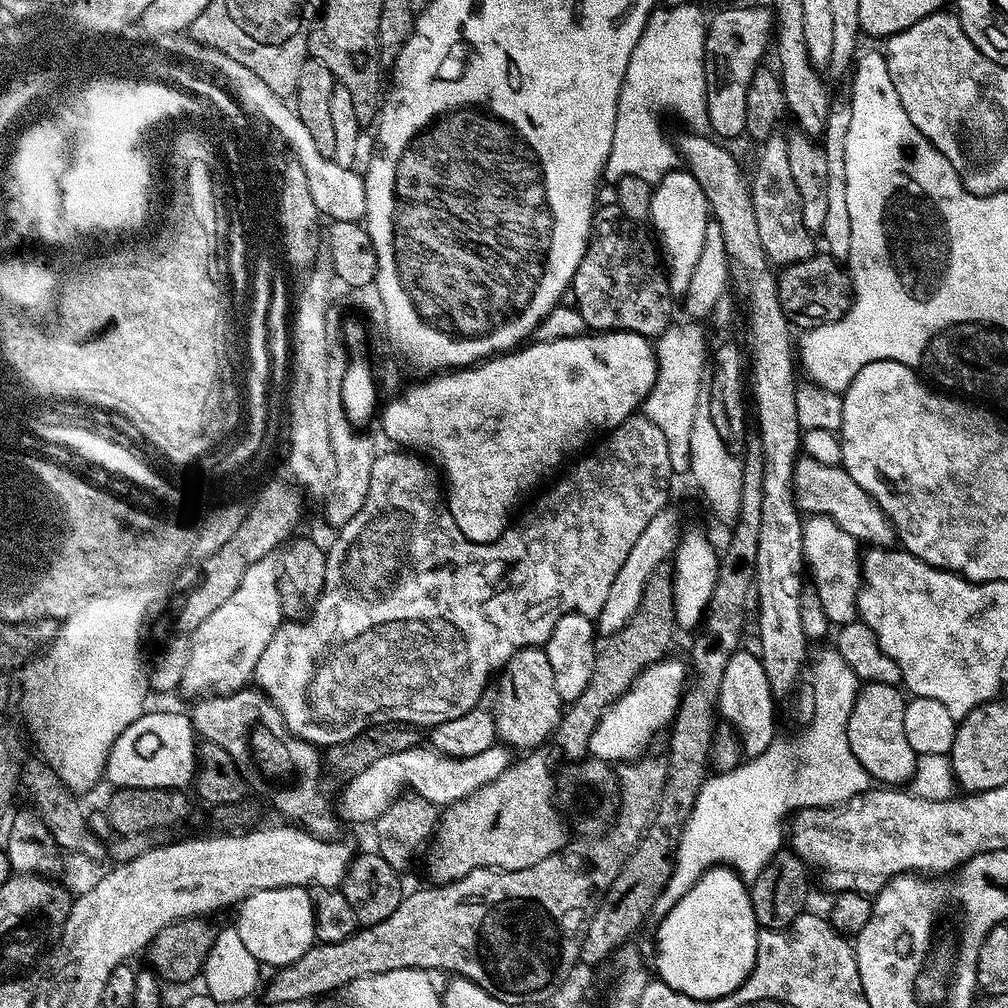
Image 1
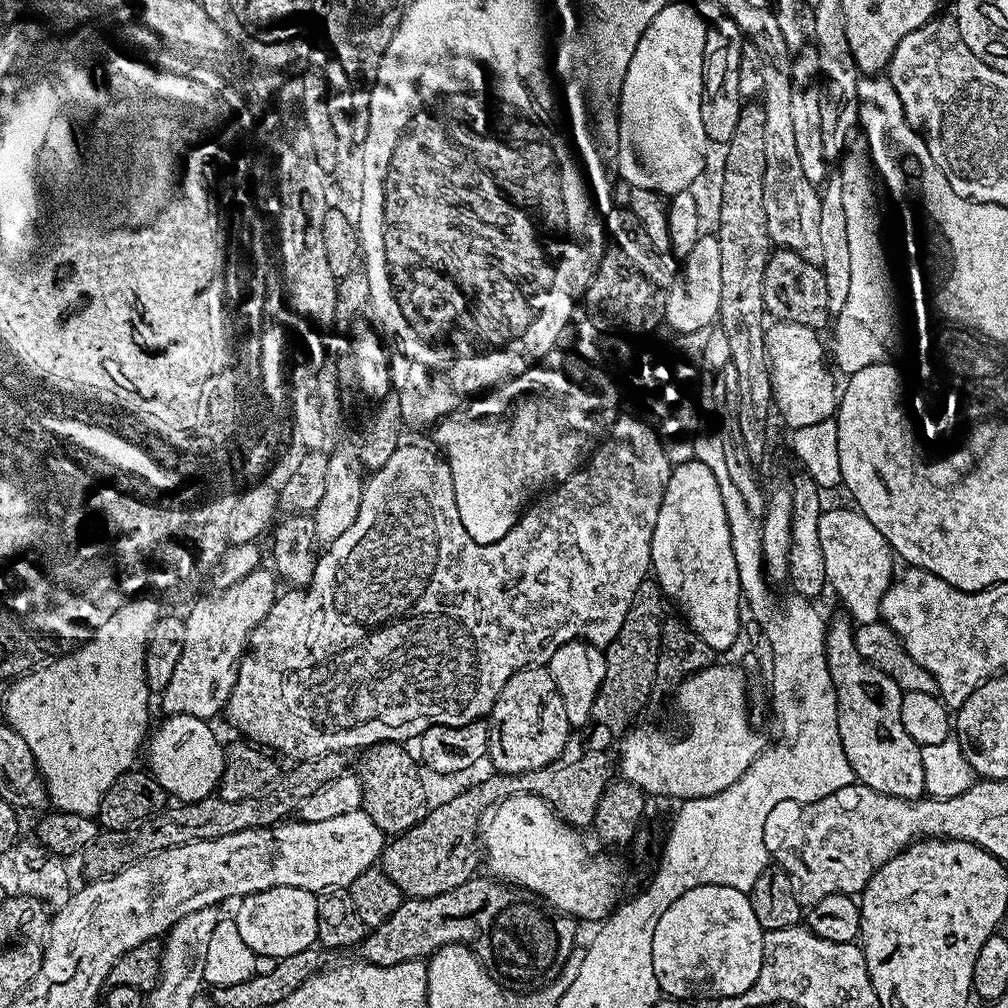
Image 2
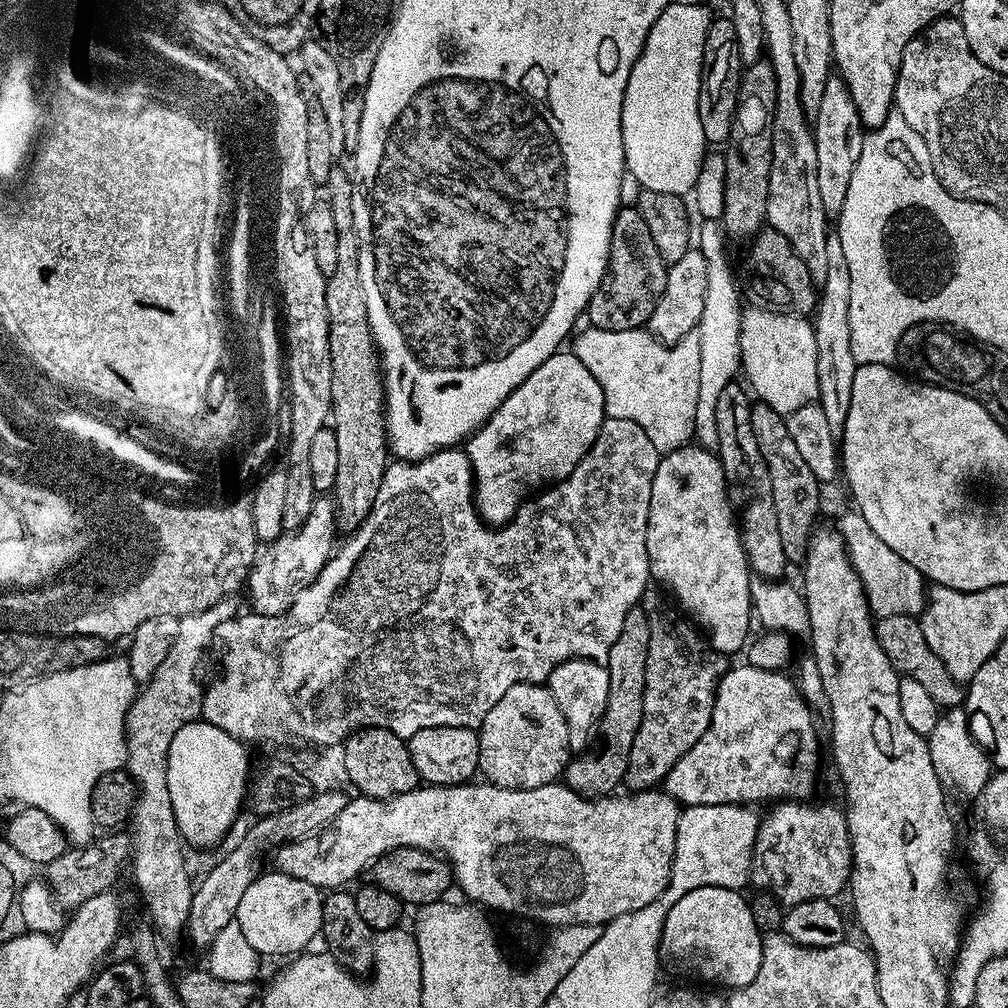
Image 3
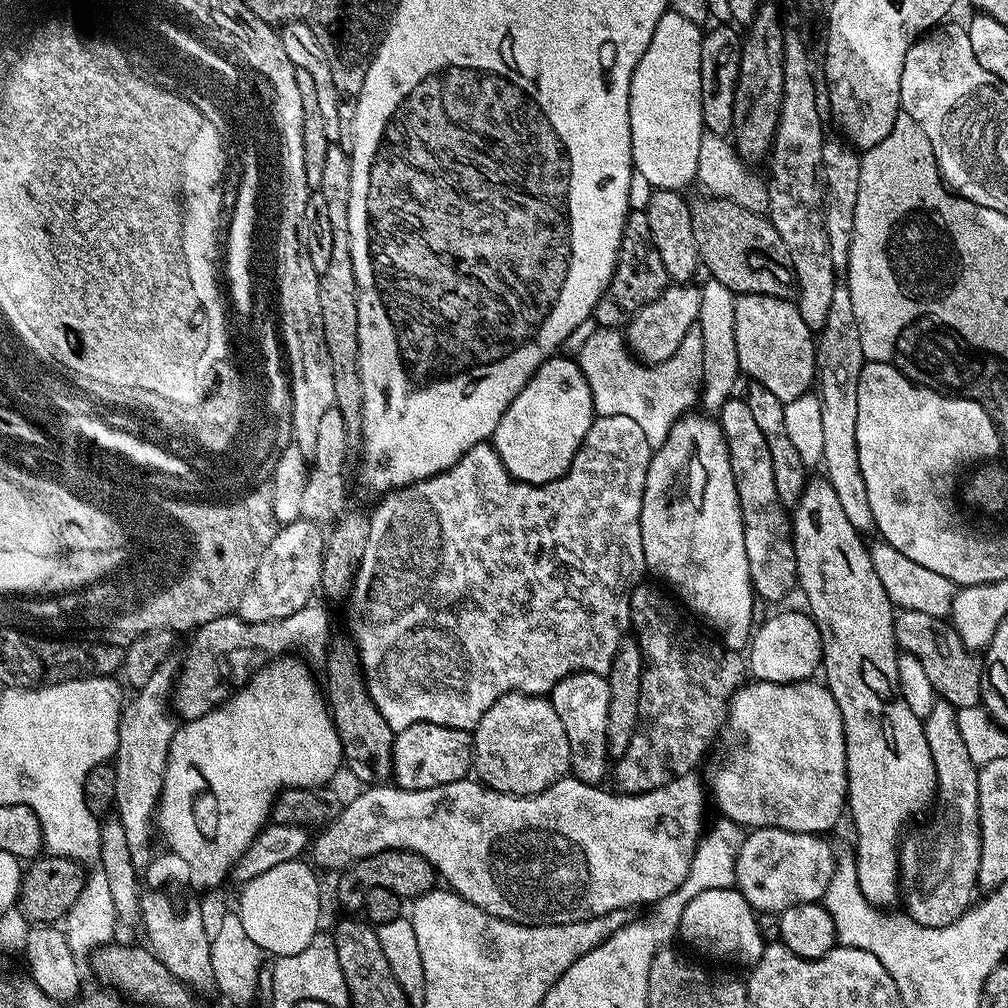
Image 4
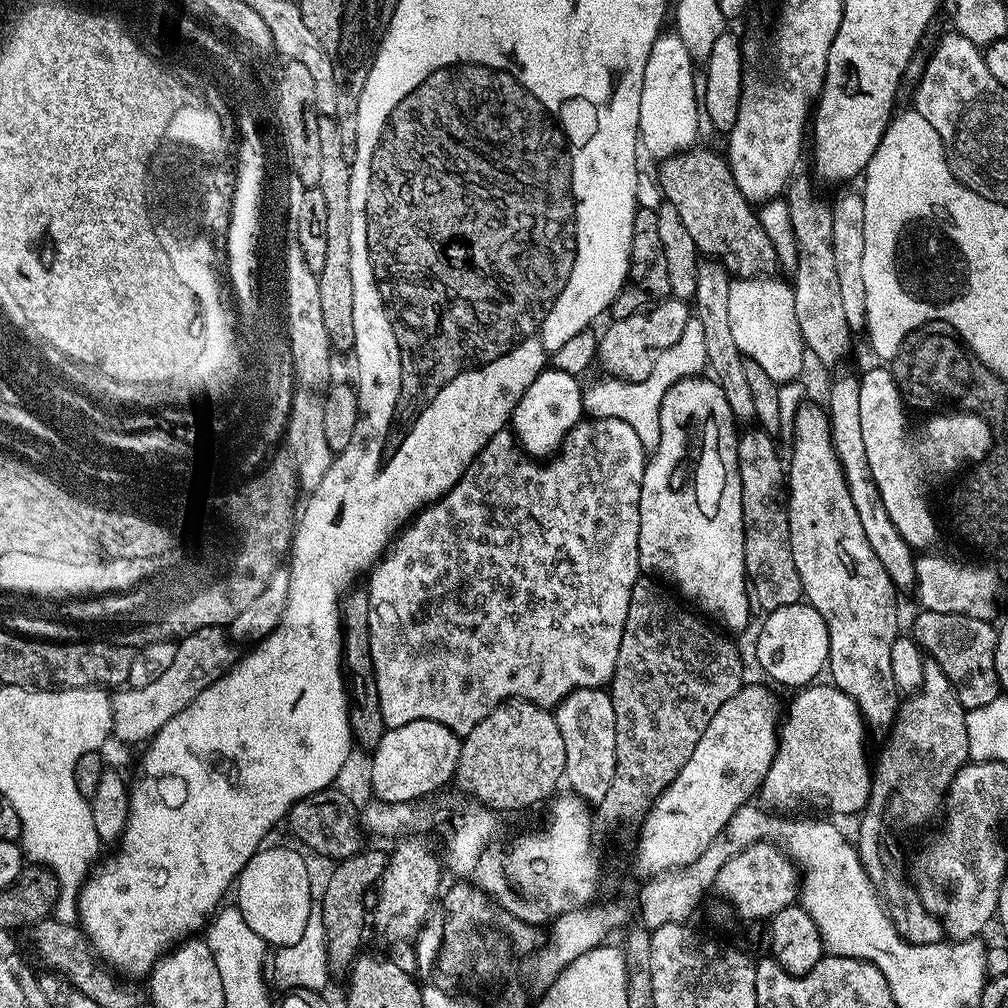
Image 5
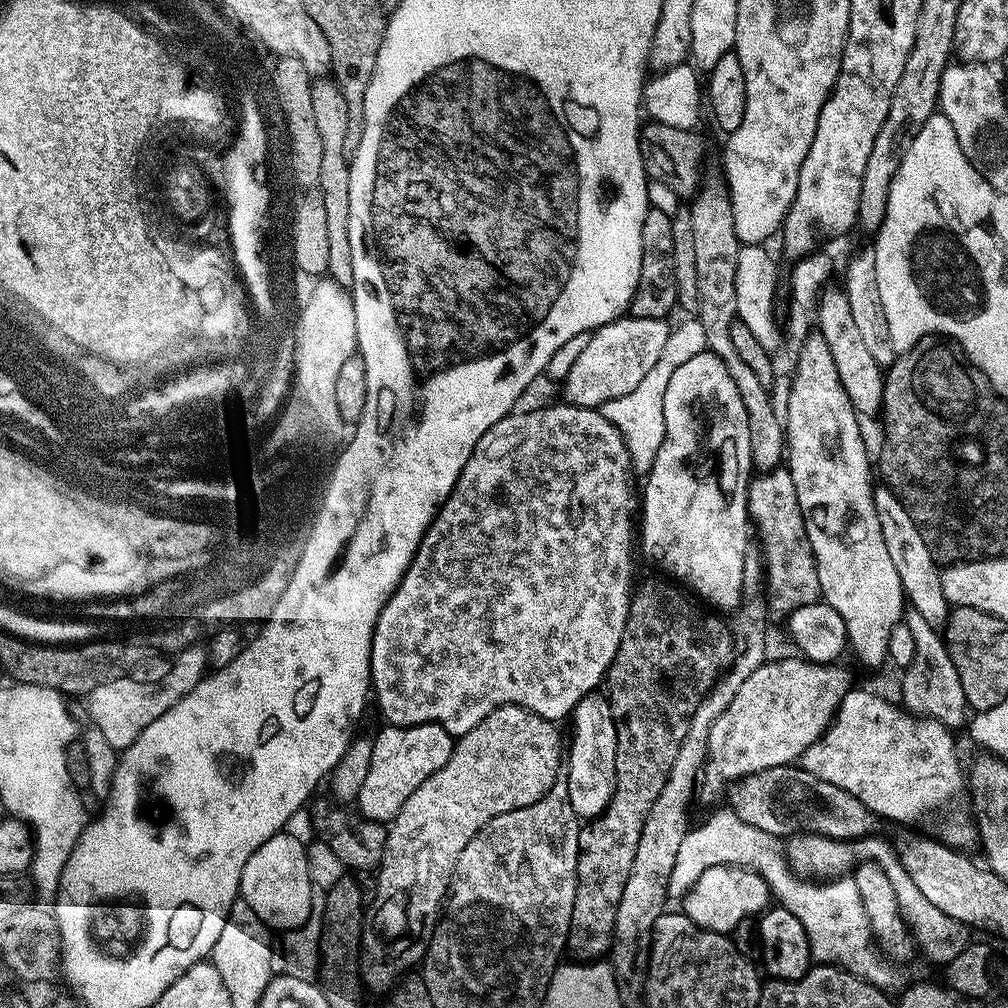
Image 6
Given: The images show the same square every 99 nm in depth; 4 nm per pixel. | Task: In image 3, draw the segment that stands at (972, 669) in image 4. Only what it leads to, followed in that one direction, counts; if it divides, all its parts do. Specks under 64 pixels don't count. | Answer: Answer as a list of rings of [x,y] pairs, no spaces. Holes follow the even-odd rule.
[[[894,614],[890,618],[877,619],[875,626],[878,644],[882,646],[886,658],[890,658],[890,662],[896,667],[901,677],[917,681],[941,709],[947,710],[963,705],[966,695],[965,685],[955,680],[946,670],[942,658],[938,658],[934,650],[930,650],[926,642],[926,634],[922,634],[922,626],[917,617]]]

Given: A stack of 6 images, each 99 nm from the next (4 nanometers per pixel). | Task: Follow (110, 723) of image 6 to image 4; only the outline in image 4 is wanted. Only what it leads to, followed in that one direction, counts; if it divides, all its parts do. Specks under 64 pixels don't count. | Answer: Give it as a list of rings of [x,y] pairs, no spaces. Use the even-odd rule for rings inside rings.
[[[310,602],[302,610],[281,620],[270,622],[246,622],[239,615],[216,617],[201,624],[191,633],[192,645],[182,656],[178,679],[174,685],[174,712],[181,721],[197,720],[210,714],[223,704],[233,692],[251,681],[258,669],[271,660],[279,660],[285,654],[295,653],[295,648],[308,648],[312,656],[321,655],[316,645],[328,632],[328,616],[317,602]],[[220,660],[228,668],[220,668]]]

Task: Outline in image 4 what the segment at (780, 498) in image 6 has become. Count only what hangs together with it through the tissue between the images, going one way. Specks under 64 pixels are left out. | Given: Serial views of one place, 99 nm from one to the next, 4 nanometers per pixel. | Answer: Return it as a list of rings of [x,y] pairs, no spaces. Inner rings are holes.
[[[731,398],[718,411],[718,423],[728,443],[730,470],[738,490],[738,506],[742,514],[742,534],[746,542],[746,562],[750,566],[753,593],[761,601],[776,604],[797,587],[796,555],[792,545],[792,522],[789,511],[779,501],[774,486],[773,463],[761,428],[754,422],[753,412],[744,398]]]

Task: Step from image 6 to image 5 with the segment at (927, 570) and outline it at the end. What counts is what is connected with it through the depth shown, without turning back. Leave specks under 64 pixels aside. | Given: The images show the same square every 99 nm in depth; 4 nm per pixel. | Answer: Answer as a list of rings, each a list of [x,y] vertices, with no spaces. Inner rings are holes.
[[[855,375],[853,377],[840,376],[828,388],[826,411],[834,450],[840,459],[842,474],[846,478],[846,486],[854,502],[854,510],[858,510],[862,530],[866,530],[866,542],[870,542],[870,550],[878,554],[878,562],[882,562],[886,574],[890,574],[892,583],[897,589],[911,589],[916,582],[916,556],[912,547],[902,538],[902,534],[898,534],[898,526],[890,522],[890,514],[886,514],[886,506],[882,506],[882,494],[878,494],[874,474],[870,474],[870,462],[866,459],[866,445],[862,438],[862,417],[858,406],[859,393],[860,382]]]

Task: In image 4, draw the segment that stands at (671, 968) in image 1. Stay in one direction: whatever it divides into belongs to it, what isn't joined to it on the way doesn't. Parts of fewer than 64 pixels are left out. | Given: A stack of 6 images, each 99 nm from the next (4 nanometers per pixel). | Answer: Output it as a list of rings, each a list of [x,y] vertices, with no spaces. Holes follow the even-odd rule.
[[[735,886],[722,890],[702,890],[702,894],[698,894],[698,898],[690,898],[682,910],[678,936],[694,951],[712,960],[751,966],[758,962],[765,945],[757,917],[756,909],[750,906],[750,902],[746,902],[746,898]]]

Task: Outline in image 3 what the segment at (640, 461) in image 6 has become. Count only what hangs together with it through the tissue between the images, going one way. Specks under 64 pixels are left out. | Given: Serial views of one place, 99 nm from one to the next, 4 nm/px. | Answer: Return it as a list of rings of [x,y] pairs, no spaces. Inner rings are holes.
[[[590,327],[584,333],[577,335],[574,341],[576,341],[574,355],[580,359],[582,366],[586,366],[586,370],[590,370],[590,374],[594,374],[598,386],[602,386],[605,417],[626,418],[630,422],[638,422],[638,426],[646,430],[646,438],[654,442],[654,450],[662,454],[685,447],[695,437],[698,372],[701,369],[697,331],[686,334],[686,338],[671,346],[657,340],[644,328],[602,330]]]

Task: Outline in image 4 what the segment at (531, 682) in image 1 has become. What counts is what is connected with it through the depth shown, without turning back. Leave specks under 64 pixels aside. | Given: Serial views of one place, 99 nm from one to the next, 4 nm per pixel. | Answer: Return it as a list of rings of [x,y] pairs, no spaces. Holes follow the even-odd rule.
[[[511,692],[498,698],[498,702],[494,702],[494,706],[482,714],[472,738],[472,758],[475,775],[481,784],[487,784],[499,792],[508,792],[511,796],[532,796],[535,792],[546,790],[554,782],[565,779],[572,766],[570,742],[566,738],[562,718],[558,718],[558,710],[554,710],[551,699],[526,696],[523,692]]]

